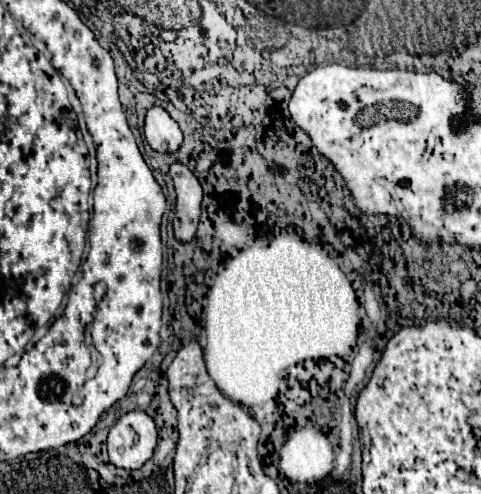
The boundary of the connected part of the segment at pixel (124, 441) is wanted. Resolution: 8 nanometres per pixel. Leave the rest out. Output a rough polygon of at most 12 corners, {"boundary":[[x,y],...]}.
{"boundary":[[132,410],[108,432],[110,462],[136,470],[152,458],[156,424]]}

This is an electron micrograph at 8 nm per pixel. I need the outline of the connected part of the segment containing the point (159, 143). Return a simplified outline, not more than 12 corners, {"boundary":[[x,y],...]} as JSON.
{"boundary":[[160,106],[146,112],[144,136],[158,152],[176,152],[182,130]]}

